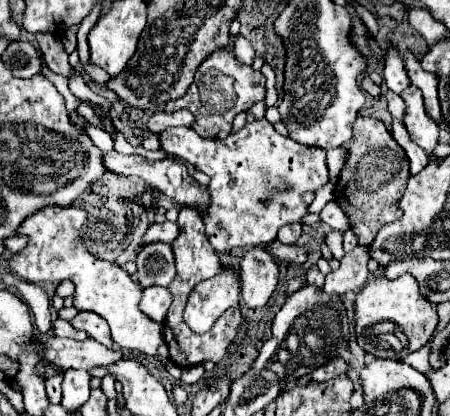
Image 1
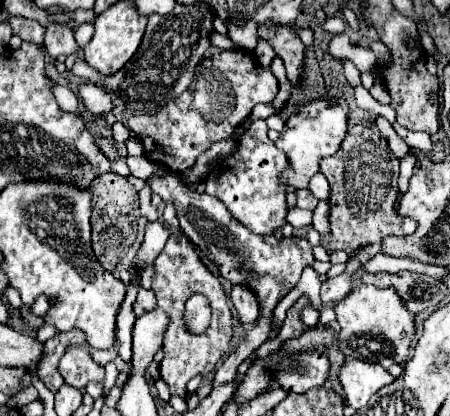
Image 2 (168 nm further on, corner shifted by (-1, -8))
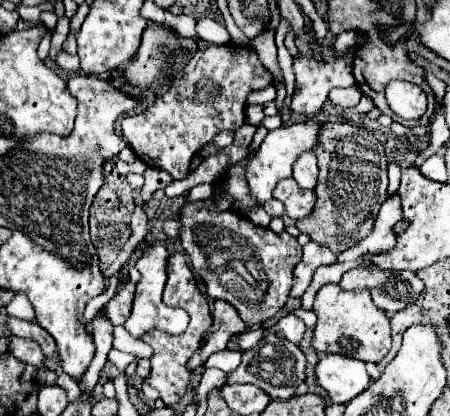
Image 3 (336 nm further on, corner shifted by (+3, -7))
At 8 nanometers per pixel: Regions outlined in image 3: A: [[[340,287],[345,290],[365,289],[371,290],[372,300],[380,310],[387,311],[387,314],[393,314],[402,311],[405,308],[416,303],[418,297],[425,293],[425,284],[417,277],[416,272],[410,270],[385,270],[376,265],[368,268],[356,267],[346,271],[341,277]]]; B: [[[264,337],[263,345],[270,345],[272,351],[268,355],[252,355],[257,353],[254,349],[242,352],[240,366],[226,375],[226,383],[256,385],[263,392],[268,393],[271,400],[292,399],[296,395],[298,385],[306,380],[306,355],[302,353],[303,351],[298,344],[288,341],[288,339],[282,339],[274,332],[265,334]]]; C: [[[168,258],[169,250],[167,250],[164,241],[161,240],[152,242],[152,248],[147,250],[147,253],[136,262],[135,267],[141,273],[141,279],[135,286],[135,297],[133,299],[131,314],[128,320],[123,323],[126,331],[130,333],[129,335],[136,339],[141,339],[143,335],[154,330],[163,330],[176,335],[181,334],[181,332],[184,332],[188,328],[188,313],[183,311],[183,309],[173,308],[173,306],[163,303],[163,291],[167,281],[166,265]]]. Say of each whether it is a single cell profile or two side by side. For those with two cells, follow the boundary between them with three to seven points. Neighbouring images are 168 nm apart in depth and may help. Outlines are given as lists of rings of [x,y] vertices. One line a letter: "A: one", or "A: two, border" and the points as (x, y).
A: one
B: one
C: one

